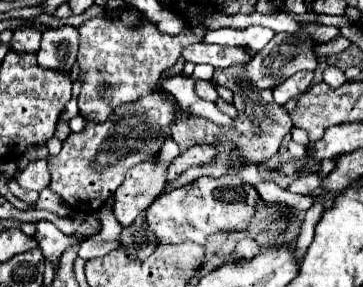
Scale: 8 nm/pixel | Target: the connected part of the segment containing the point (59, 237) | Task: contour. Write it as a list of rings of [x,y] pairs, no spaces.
[[[38,220],[38,222],[36,222],[34,240],[36,240],[38,246],[42,248],[44,258],[46,258],[46,260],[52,260],[54,264],[58,264],[62,252],[76,242],[74,236],[62,234],[50,220]]]

